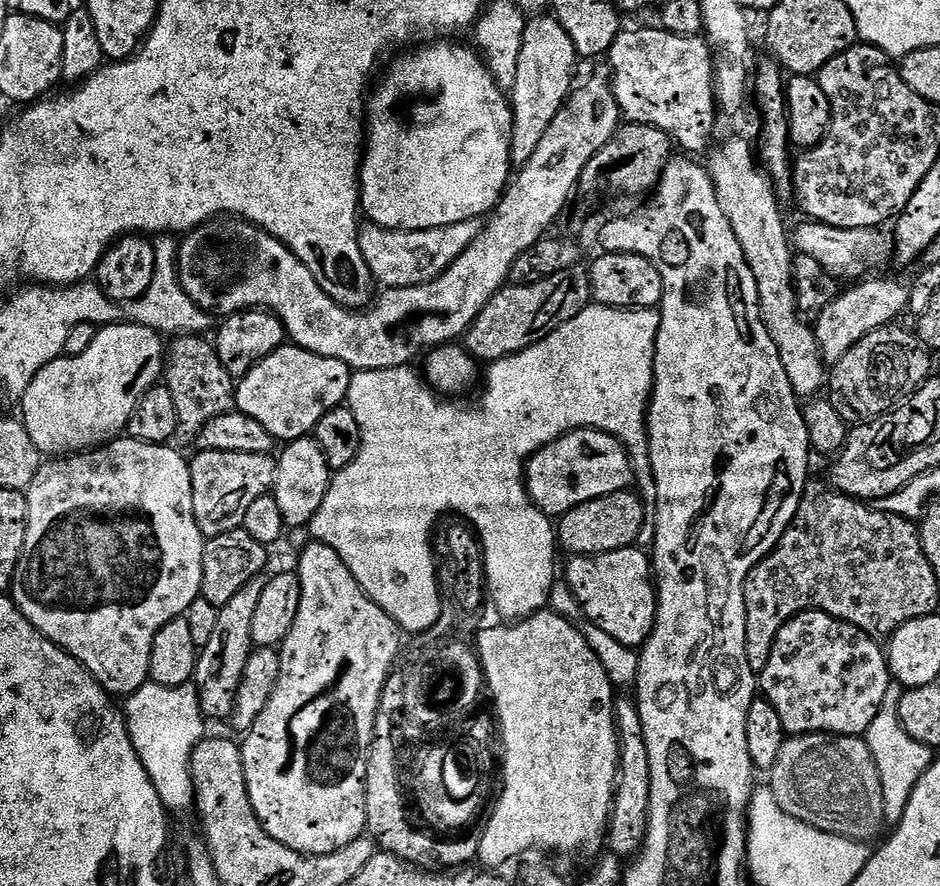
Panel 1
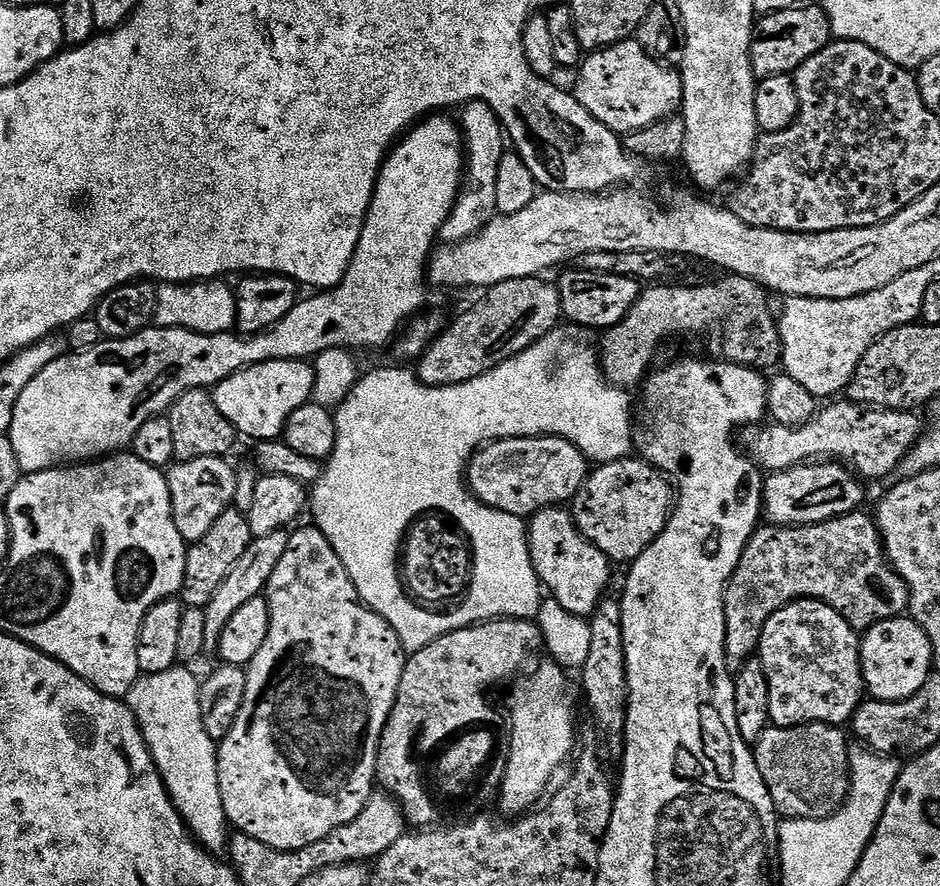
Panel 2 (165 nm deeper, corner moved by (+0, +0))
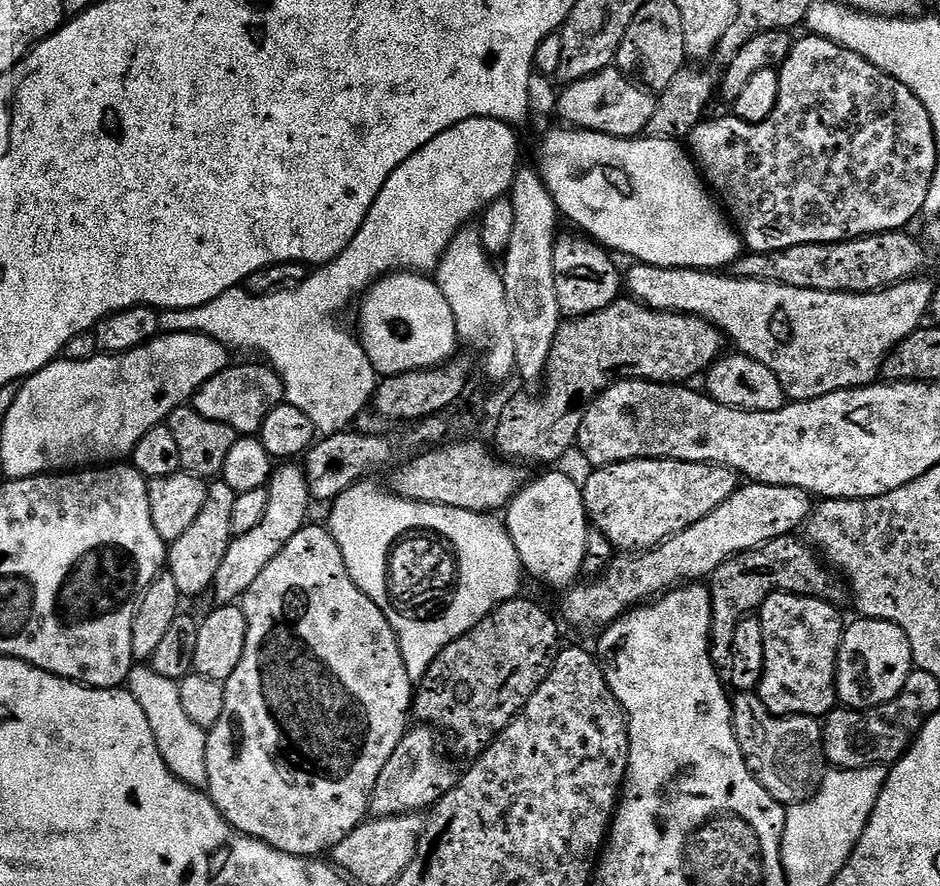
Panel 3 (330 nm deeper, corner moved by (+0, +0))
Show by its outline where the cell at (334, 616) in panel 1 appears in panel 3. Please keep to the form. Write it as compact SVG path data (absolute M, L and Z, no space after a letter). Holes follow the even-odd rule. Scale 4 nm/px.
M312 522L302 530L298 530L298 534L294 534L294 538L290 538L290 542L286 542L284 549L274 558L274 562L270 562L270 566L266 566L266 570L262 570L262 574L258 574L258 579L255 580L254 586L250 586L248 593L242 597L242 607L246 614L246 650L242 650L242 662L238 662L234 674L230 674L230 678L223 681L226 706L222 710L222 718L218 718L218 722L213 728L207 729L206 774L208 775L208 787L206 791L209 798L214 802L216 809L222 814L222 818L226 818L228 825L244 836L249 836L252 840L260 840L264 844L269 844L274 850L285 852L291 856L320 858L325 854L331 853L332 848L338 846L338 842L342 842L342 838L346 838L346 834L350 834L357 826L364 823L369 815L372 791L378 782L378 774L382 774L382 766L386 766L386 761L390 759L390 754L394 754L394 746L398 746L398 742L402 742L404 733L410 727L408 716L410 720L414 699L414 682L406 670L406 662L402 658L402 650L396 637L394 624L388 620L386 614L382 614L382 610L378 610L378 606L374 606L374 602L370 602L370 598L366 598L366 594L362 594L362 590L358 590L354 578L350 578L350 574L346 570L344 559L342 558L342 550L338 546L338 542L334 542L332 533L328 531L327 527L320 525L319 528L315 522Z

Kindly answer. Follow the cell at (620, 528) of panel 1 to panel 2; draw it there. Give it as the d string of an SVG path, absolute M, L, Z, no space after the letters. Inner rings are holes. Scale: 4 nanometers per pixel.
M629 458L593 467L582 482L576 497L570 501L572 520L576 523L577 530L594 547L602 550L602 554L606 554L609 562L616 563L617 560L618 563L624 564L623 566L631 565L632 561L638 559L656 541L658 534L662 534L666 522L672 517L673 507L673 481L660 469L639 458Z

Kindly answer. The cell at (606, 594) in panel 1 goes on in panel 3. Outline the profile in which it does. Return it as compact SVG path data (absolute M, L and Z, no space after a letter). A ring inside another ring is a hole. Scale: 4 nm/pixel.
M548 470L545 476L525 483L512 499L502 519L508 527L521 569L544 584L568 590L581 579L586 558L586 534L590 527L584 505L584 489L564 472Z

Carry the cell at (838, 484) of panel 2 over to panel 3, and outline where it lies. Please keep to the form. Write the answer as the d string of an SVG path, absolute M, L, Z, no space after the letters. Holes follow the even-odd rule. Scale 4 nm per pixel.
M745 483L737 488L734 494L730 494L730 498L726 498L726 502L722 502L722 506L718 506L713 512L706 514L706 518L702 518L702 522L694 522L694 526L682 530L677 536L672 536L666 543L633 556L613 555L612 561L599 576L591 582L577 583L565 595L569 596L564 600L564 616L576 628L606 629L625 612L641 604L647 604L685 582L700 582L711 577L722 562L740 556L743 552L758 550L764 544L770 543L771 540L793 535L797 531L795 528L803 529L805 527L813 507L813 497L797 488Z

